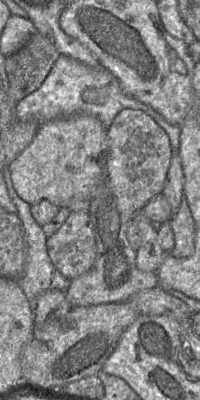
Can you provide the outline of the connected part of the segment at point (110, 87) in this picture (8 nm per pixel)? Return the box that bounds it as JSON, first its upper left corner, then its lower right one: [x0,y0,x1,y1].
[16,55,181,155]

